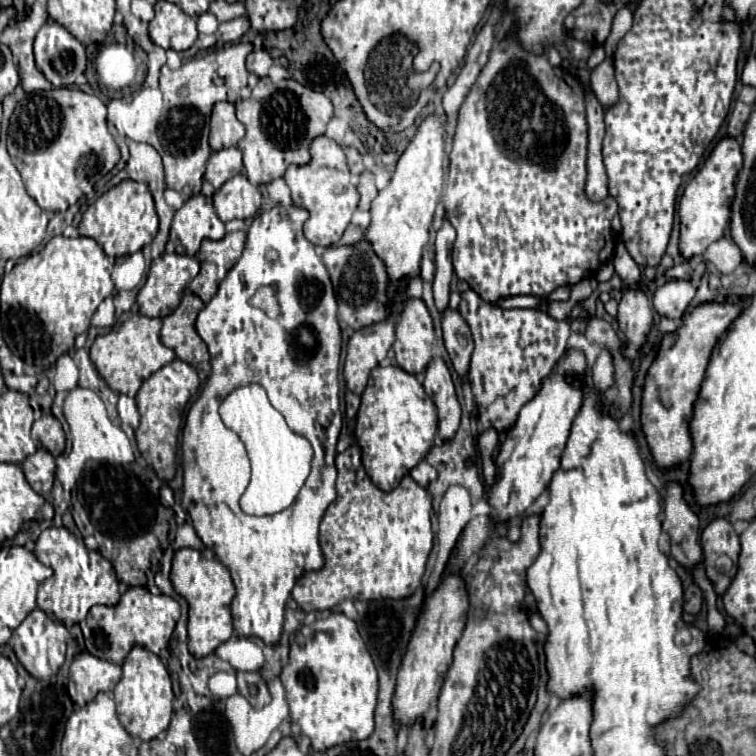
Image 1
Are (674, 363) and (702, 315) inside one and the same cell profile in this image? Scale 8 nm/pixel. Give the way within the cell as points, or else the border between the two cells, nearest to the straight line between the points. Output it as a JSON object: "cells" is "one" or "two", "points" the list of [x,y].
{"cells":"one","points":[[685,338]]}

